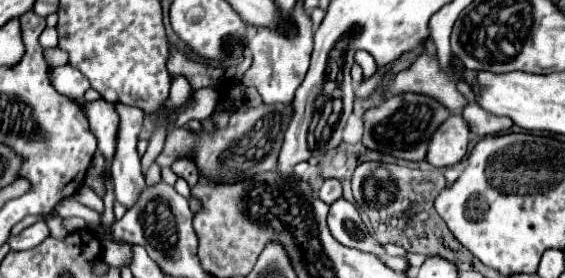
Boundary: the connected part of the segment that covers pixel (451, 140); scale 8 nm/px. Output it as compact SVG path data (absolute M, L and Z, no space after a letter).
M450 116L432 134L426 160L436 168L454 166L468 152L468 138L470 138L470 130L468 130L464 118Z

